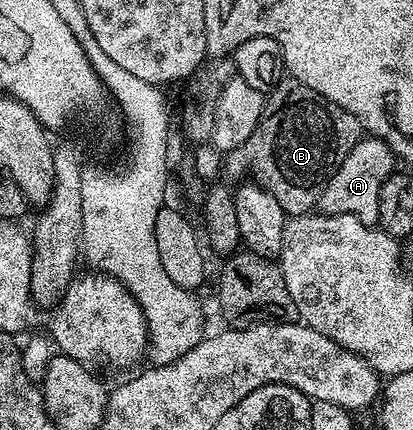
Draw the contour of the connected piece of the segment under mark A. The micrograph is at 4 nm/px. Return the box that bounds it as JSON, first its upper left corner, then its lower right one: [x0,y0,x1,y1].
[318,138,397,225]

